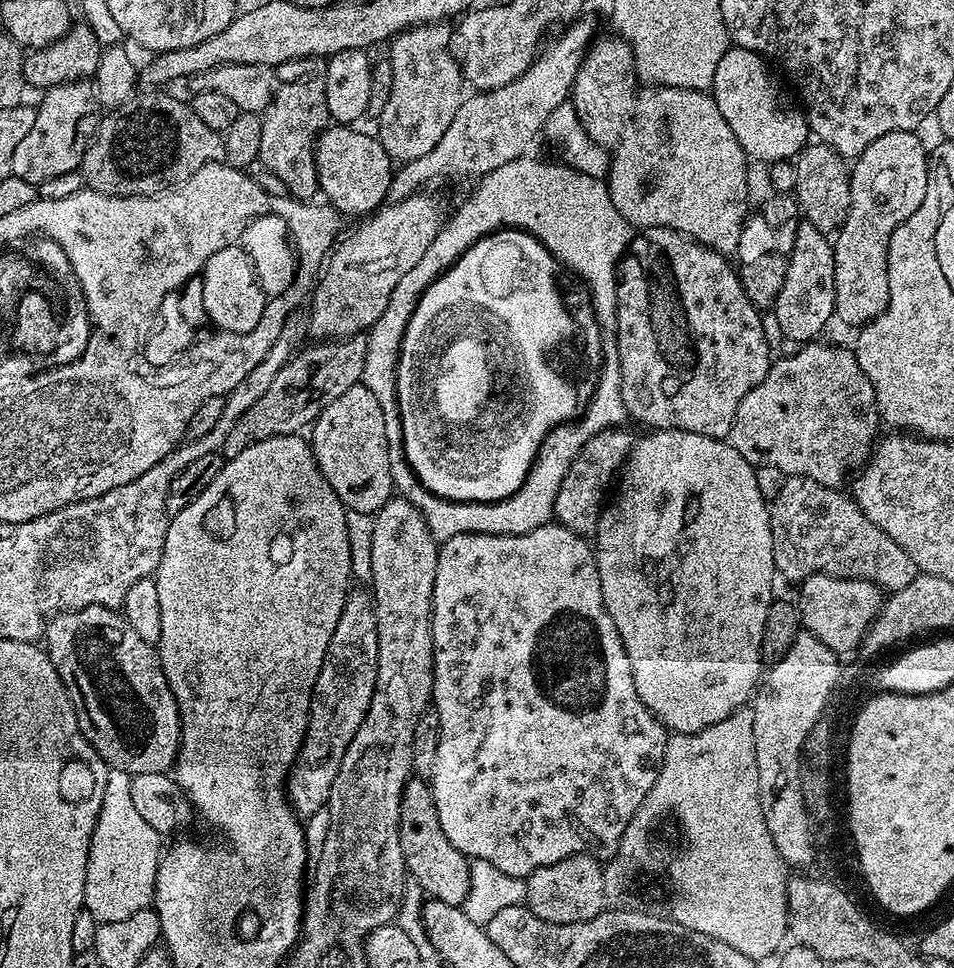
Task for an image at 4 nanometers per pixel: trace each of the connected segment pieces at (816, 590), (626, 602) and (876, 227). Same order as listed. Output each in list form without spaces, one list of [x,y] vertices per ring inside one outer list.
[[[824,572],[799,581],[798,609],[803,631],[814,634],[818,642],[826,642],[837,654],[852,652],[861,647],[863,638],[872,625],[872,619],[880,613],[881,589],[865,580],[851,580],[841,576],[827,576]]]
[[[662,428],[647,434],[649,436],[644,436],[641,440],[639,437],[633,443],[632,453],[624,461],[622,475],[618,480],[620,493],[613,504],[611,501],[601,511],[600,521],[596,523],[596,565],[606,610],[610,618],[614,618],[614,626],[618,626],[626,658],[630,658],[630,670],[634,674],[634,690],[638,690],[638,698],[642,698],[644,705],[657,716],[669,733],[697,732],[706,730],[706,726],[714,726],[714,722],[722,722],[722,718],[730,718],[730,714],[745,707],[753,699],[762,679],[760,643],[767,611],[774,599],[772,579],[775,581],[778,576],[774,566],[774,542],[768,517],[770,504],[762,498],[762,490],[758,490],[756,468],[746,462],[746,458],[742,458],[742,454],[738,454],[738,450],[734,450],[731,443],[681,428]]]
[[[891,132],[874,138],[850,168],[850,210],[846,222],[835,233],[834,286],[835,319],[844,324],[863,326],[882,314],[890,298],[888,285],[888,247],[894,230],[926,198],[928,157],[916,132]]]

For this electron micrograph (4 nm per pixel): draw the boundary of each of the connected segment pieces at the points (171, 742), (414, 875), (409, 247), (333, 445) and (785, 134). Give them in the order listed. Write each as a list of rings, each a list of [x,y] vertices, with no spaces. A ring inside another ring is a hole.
[[[86,606],[73,612],[57,612],[44,625],[42,644],[66,686],[82,734],[109,769],[134,776],[167,773],[175,765],[180,749],[180,715],[170,682],[166,682],[157,649],[142,642],[117,609]]]
[[[412,778],[404,785],[400,799],[400,841],[407,875],[420,884],[425,897],[463,905],[466,894],[470,894],[470,860],[456,849],[450,838],[446,838],[427,779]]]
[[[421,190],[415,195],[408,196],[405,201],[385,203],[375,214],[369,215],[357,232],[345,235],[333,247],[311,293],[312,313],[307,313],[308,336],[323,342],[333,338],[351,338],[367,333],[378,318],[382,318],[382,310],[386,310],[386,302],[390,302],[390,294],[394,294],[394,286],[406,278],[416,268],[421,267],[427,252],[433,251],[432,243],[446,223],[444,204],[436,196],[431,196],[428,190]]]
[[[363,382],[355,384],[342,398],[334,398],[330,406],[322,410],[322,414],[311,425],[310,443],[312,453],[324,476],[330,477],[334,494],[343,502],[348,512],[375,513],[394,495],[390,478],[390,450],[386,446],[386,418],[382,418],[382,406],[378,406],[378,398],[374,398],[371,390],[366,390]]]
[[[729,47],[722,62],[718,62],[718,70],[714,70],[710,95],[718,102],[722,118],[730,122],[734,138],[738,138],[742,150],[753,161],[788,162],[799,156],[800,151],[809,143],[810,129],[803,111],[797,105],[795,108],[780,93],[767,66],[765,57],[758,53],[745,48]]]

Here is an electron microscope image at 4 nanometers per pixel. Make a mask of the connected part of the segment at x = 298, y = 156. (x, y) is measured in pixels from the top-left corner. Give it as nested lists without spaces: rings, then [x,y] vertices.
[[[307,56],[306,58],[294,58],[285,64],[277,64],[276,89],[272,95],[270,106],[260,116],[262,122],[262,150],[259,163],[267,171],[274,173],[275,177],[283,181],[288,195],[305,202],[317,195],[320,187],[320,179],[316,173],[316,139],[321,132],[329,127],[330,117],[326,106],[326,70],[328,61],[322,56]]]

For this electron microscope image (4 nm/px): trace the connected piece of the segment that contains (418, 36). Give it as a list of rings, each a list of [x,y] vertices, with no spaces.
[[[451,23],[417,24],[393,36],[387,59],[392,65],[392,85],[386,110],[378,113],[378,139],[393,161],[427,156],[437,146],[459,110],[466,81],[462,65],[448,47],[454,44]]]

